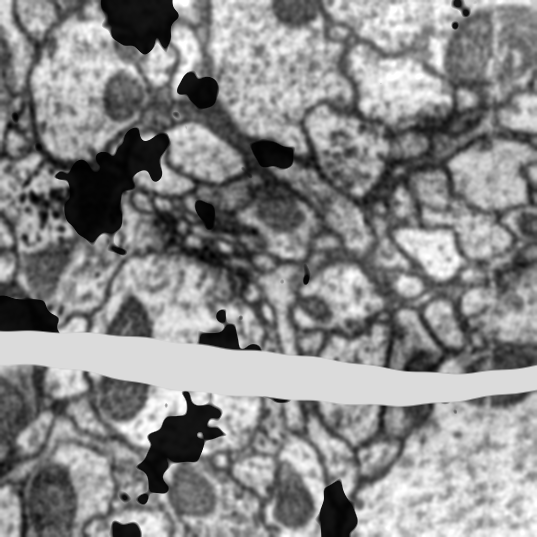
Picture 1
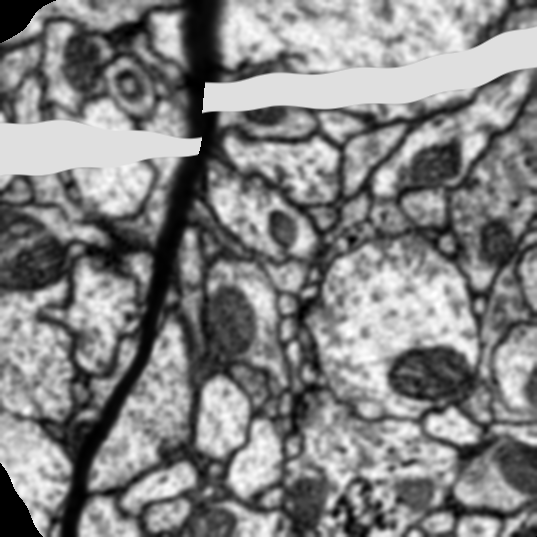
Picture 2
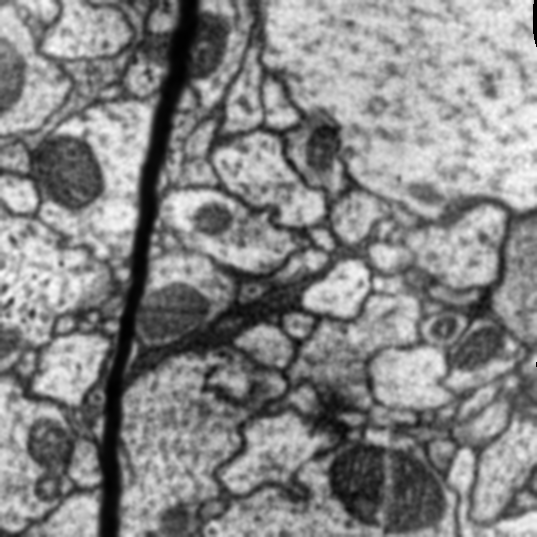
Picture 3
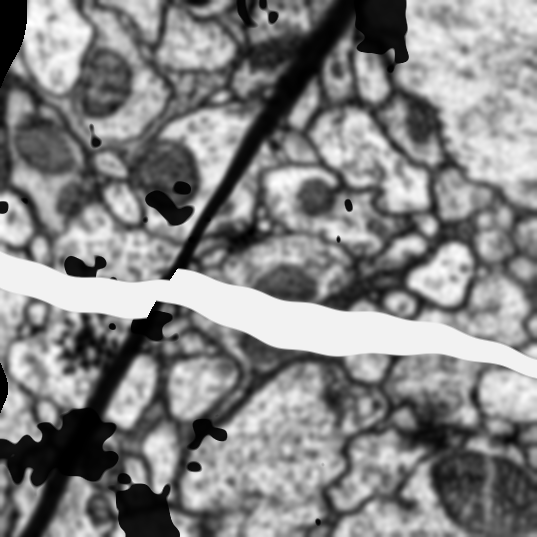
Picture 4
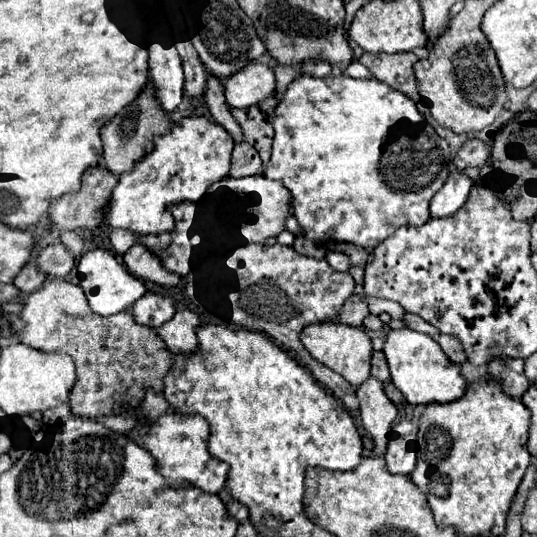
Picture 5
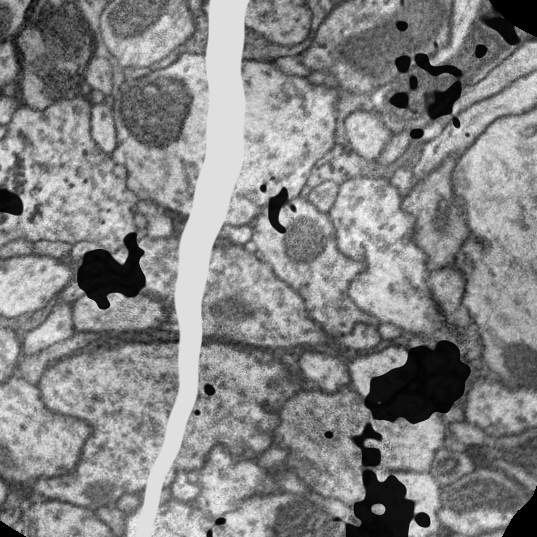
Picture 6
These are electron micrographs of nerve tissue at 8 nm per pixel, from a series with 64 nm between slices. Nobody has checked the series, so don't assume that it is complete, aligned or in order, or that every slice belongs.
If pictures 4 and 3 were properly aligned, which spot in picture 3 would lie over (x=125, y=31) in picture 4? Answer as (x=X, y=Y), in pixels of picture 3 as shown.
(x=21, y=28)

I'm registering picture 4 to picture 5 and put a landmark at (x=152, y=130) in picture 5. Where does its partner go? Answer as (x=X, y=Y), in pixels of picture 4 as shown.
(x=390, y=117)

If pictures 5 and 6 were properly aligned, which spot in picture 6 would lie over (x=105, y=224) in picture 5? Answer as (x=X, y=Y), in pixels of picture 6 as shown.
(x=415, y=324)

